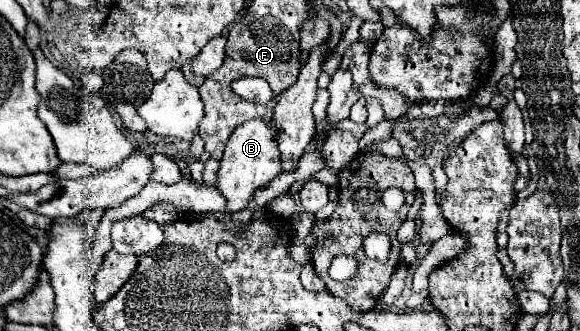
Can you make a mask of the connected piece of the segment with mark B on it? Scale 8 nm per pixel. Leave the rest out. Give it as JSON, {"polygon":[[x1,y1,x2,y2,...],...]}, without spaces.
{"polygon":[[254,118,240,124,232,132,232,136,224,148,224,156,220,160,218,182,216,182,216,188,226,198,224,214,234,214,234,212,244,210,248,206,248,202,254,198,254,192,268,186,280,174,278,148,274,146,274,134,276,134,276,130,270,122,254,120]]}

